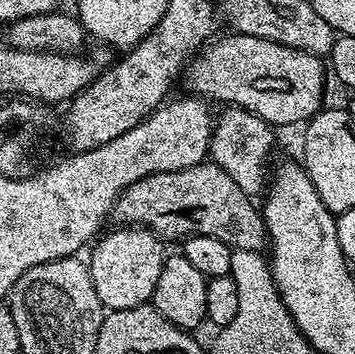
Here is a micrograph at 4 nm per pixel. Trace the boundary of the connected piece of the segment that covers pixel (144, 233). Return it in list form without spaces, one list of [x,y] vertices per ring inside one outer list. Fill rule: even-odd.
[[[115,227],[112,233],[105,233],[94,242],[95,250],[89,256],[97,299],[101,299],[104,310],[107,311],[132,309],[148,304],[157,287],[157,278],[161,276],[165,256],[164,242],[142,227]]]

